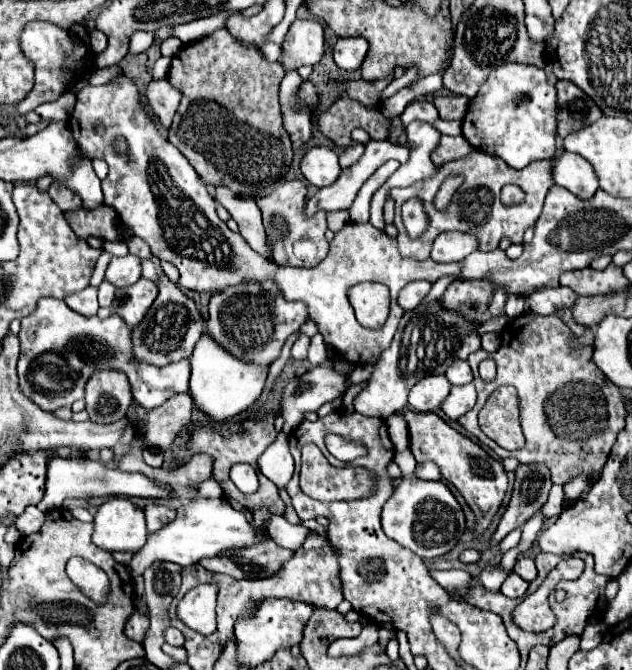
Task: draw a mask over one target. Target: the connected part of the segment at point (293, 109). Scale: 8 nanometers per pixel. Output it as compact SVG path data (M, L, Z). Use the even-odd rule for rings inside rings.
M297 71L285 73L281 81L281 91L279 91L279 103L283 107L283 127L291 137L293 149L303 147L311 139L311 119L309 119L309 109L303 101L297 99L299 87L303 79L299 77Z

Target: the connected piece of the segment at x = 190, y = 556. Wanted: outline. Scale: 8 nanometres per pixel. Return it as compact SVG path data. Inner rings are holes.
M199 497L195 501L189 501L187 505L181 505L171 523L167 523L163 529L155 531L147 537L147 543L143 545L143 549L133 553L133 559L129 561L129 569L133 575L141 575L155 561L171 561L181 567L187 567L187 565L199 563L199 559L203 559L203 557L219 555L219 551L249 547L253 543L259 543L265 539L269 539L267 531L253 529L245 521L245 515L235 511L223 497L219 497L219 499Z

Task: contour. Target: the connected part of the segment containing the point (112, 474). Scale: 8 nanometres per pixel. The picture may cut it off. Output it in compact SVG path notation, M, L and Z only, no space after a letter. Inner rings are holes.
M55 457L49 463L49 479L45 485L45 497L37 505L41 511L49 511L55 507L61 507L63 499L69 497L111 497L111 495L123 495L123 497L169 497L169 491L155 483L153 479L141 475L141 473L125 473L121 469L107 469L99 461L87 461L87 459L71 459L71 457Z

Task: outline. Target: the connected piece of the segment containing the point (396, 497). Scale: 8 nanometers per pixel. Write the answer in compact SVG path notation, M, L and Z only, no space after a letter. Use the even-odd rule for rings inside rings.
M411 451L395 453L395 463L403 471L403 479L397 483L395 493L385 503L381 513L381 525L387 537L397 541L401 547L413 551L421 559L433 559L449 553L465 529L465 517L461 505L453 493L441 481L423 481L415 477L415 457Z

